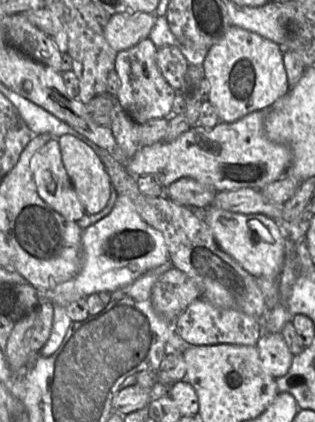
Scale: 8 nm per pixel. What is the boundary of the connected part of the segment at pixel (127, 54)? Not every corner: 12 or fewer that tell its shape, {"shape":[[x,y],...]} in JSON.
{"shape":[[145,38],[116,53],[118,106],[137,124],[172,115],[178,93]]}

